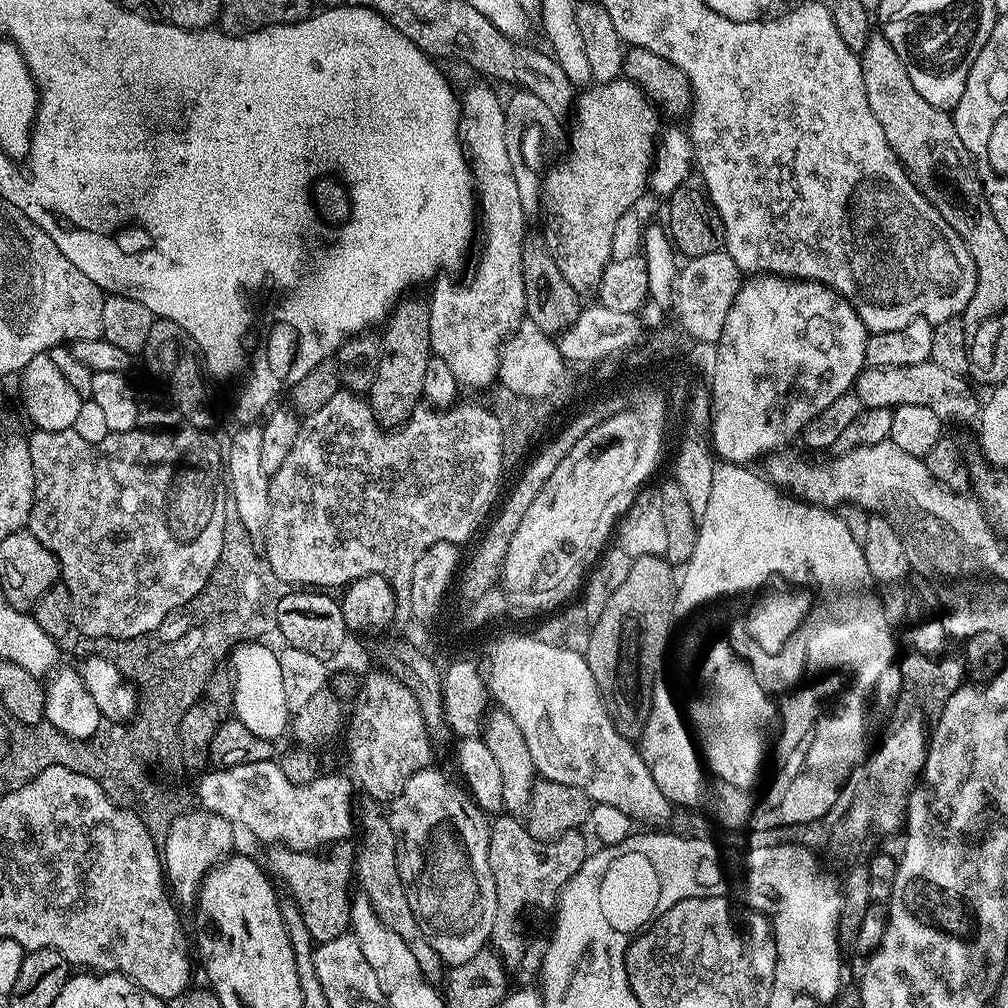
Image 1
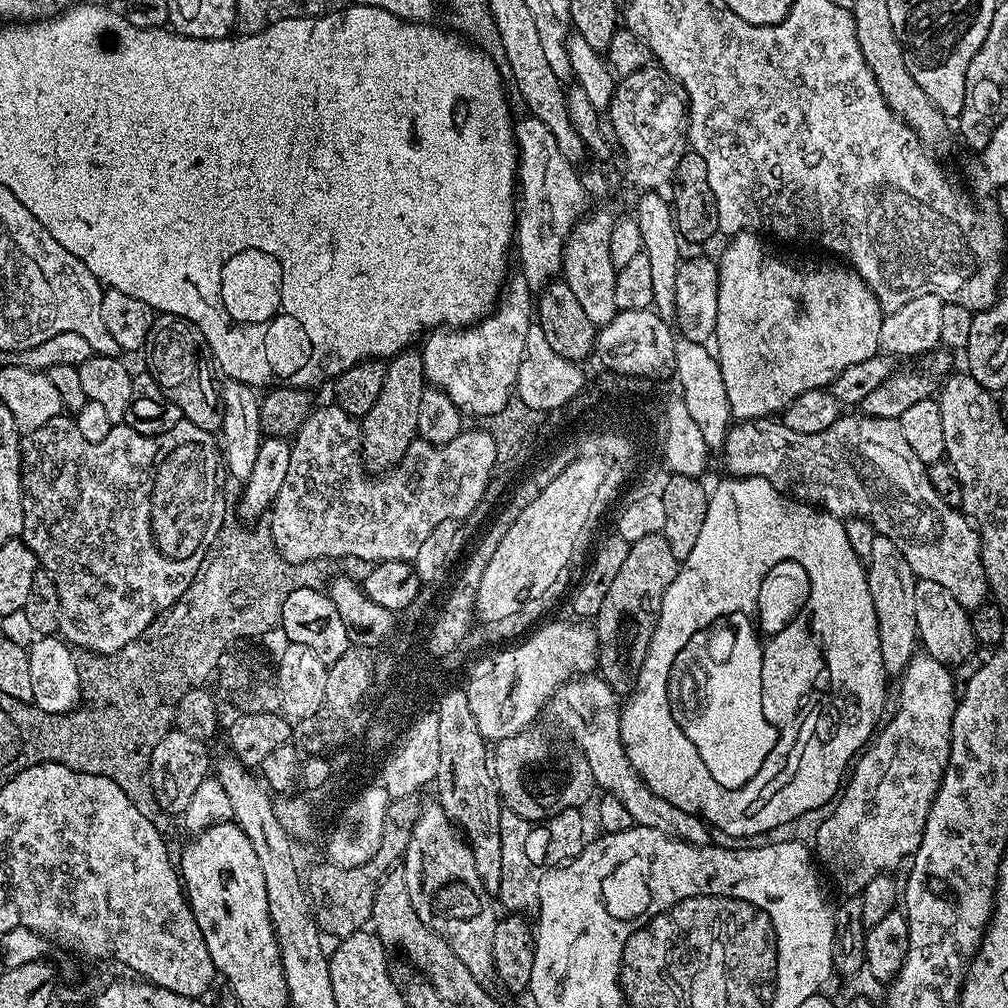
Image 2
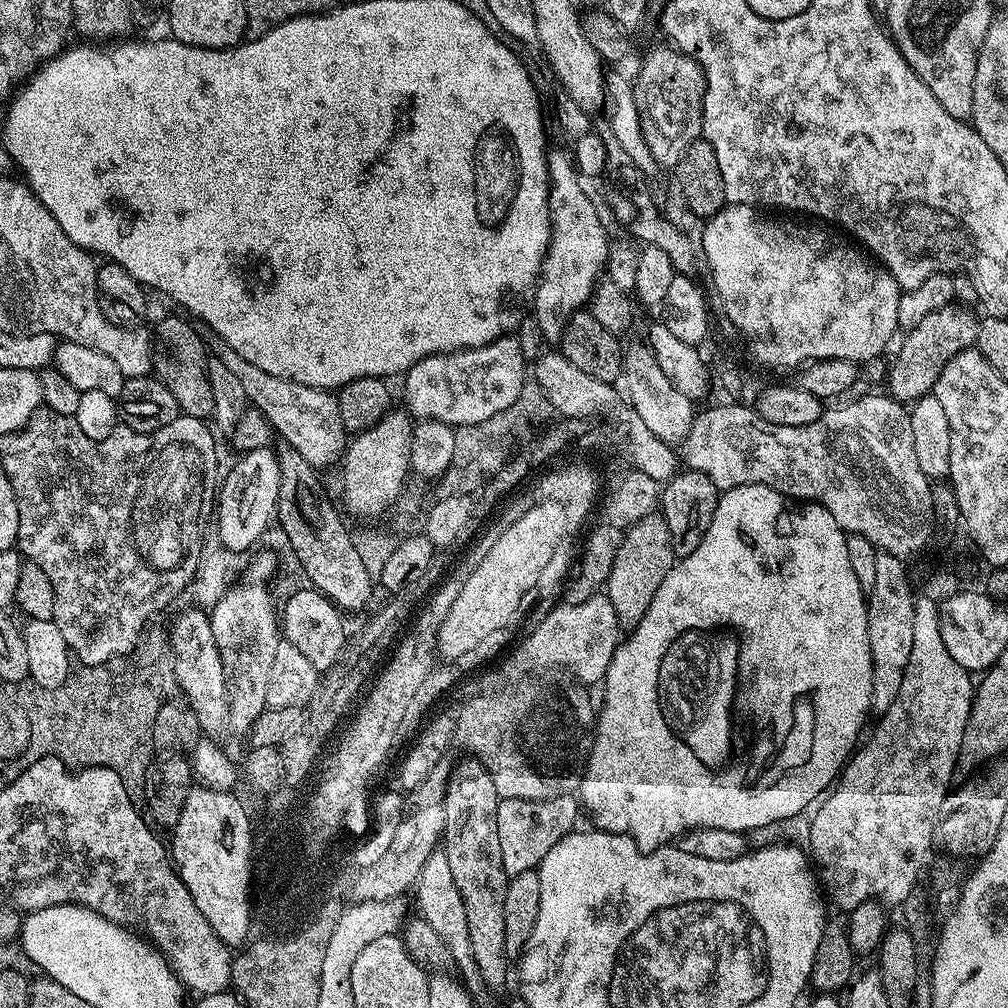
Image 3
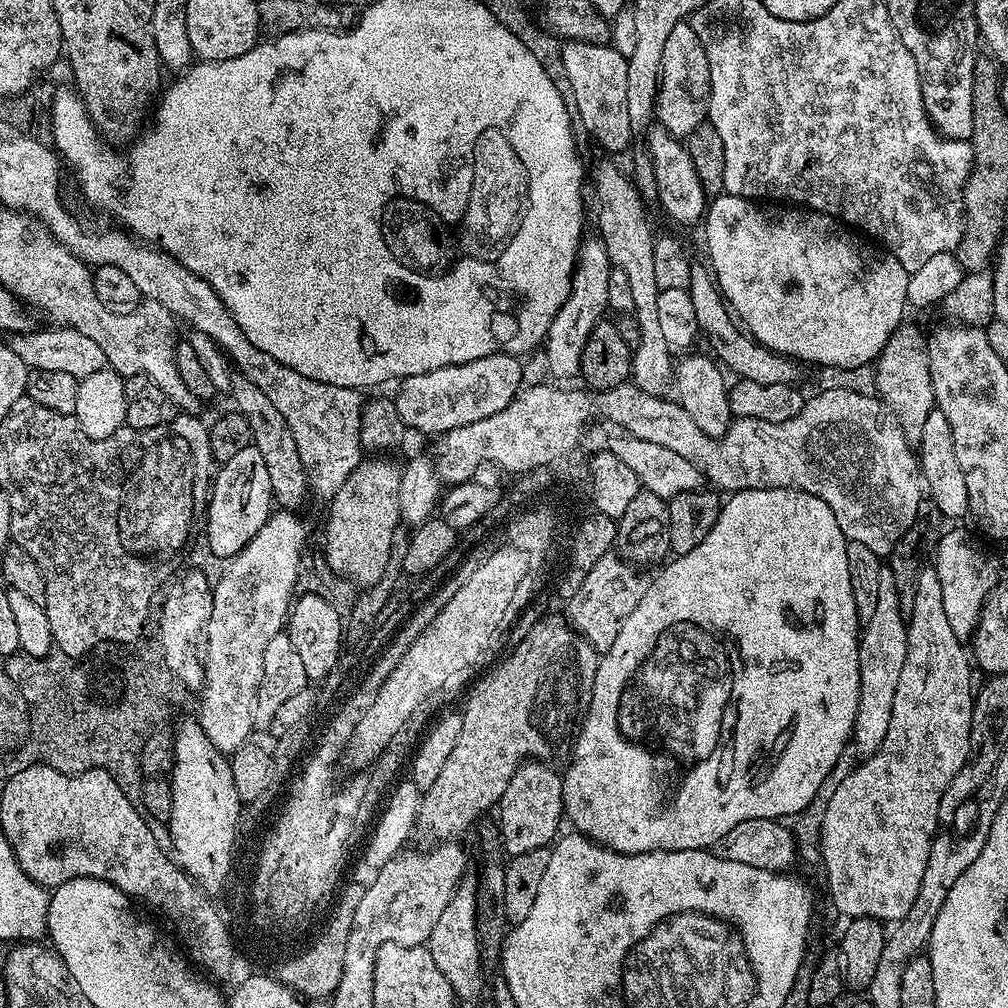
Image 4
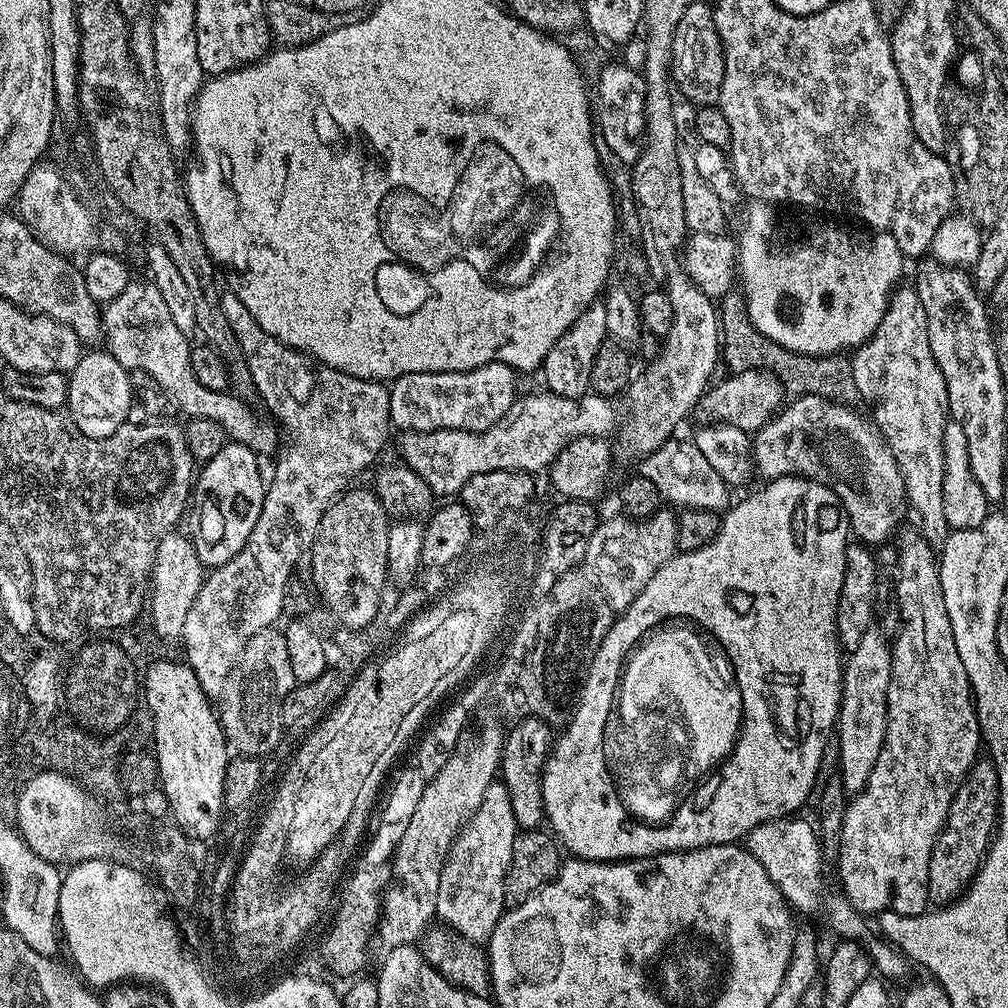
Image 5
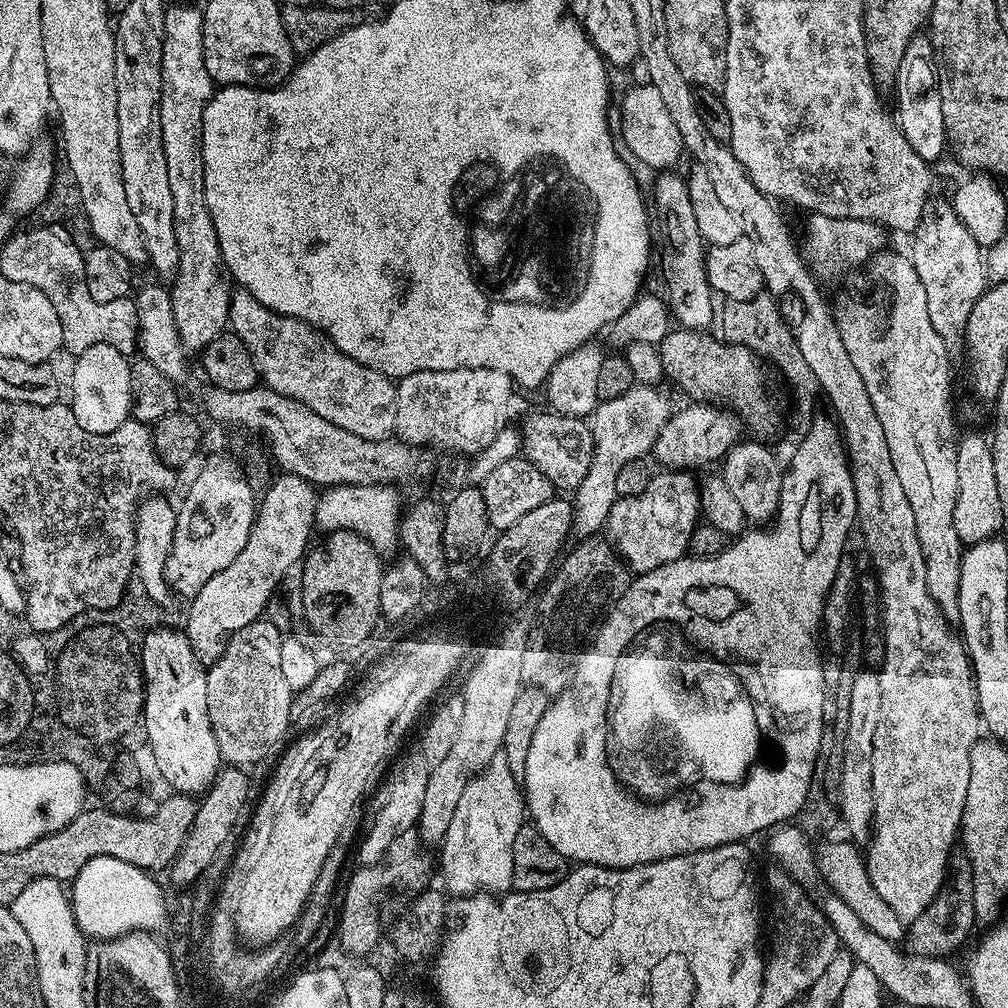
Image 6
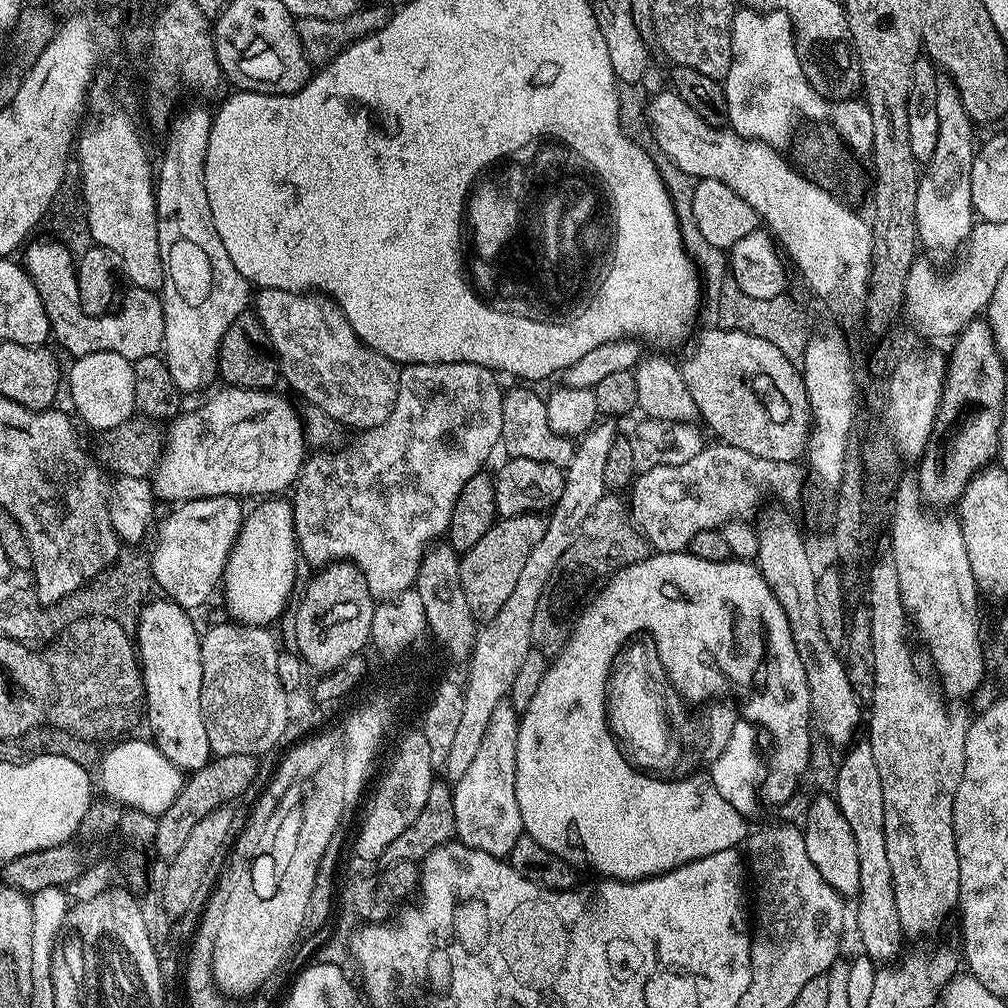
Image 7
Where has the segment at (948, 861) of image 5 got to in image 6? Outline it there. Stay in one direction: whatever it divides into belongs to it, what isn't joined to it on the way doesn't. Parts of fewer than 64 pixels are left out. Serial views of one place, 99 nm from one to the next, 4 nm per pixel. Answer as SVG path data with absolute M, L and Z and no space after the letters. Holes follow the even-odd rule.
M963 854L953 855L950 861L950 871L940 887L940 892L914 918L906 928L906 944L917 956L939 956L941 958L951 957L951 952L956 952L968 940L972 927L977 927L978 921L974 910L974 878L972 867L967 856Z

